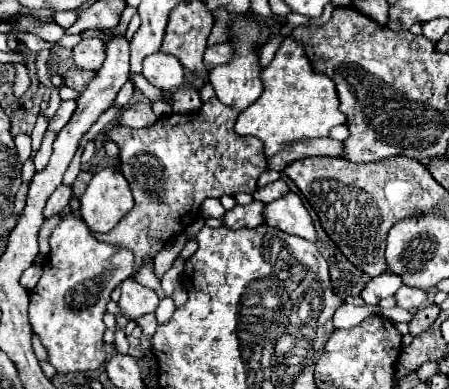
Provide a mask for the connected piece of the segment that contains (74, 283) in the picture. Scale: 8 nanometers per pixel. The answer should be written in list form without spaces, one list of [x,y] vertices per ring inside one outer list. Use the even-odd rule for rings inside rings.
[[[65,210],[63,222],[51,234],[51,254],[43,262],[39,284],[29,292],[29,322],[35,336],[49,352],[57,372],[89,372],[105,362],[103,314],[109,294],[133,274],[133,254],[105,242],[97,242],[87,224]]]

